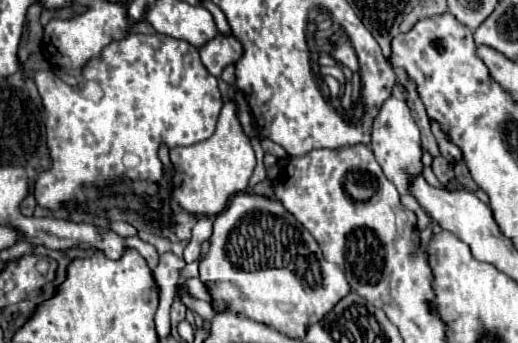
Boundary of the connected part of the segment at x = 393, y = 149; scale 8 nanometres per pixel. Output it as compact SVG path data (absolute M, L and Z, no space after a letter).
M388 98L384 104L382 104L382 110L380 114L374 118L374 128L372 128L372 144L370 144L378 164L382 166L384 174L388 180L392 180L402 196L402 204L406 208L410 208L412 212L416 212L418 216L418 228L424 230L430 222L430 218L426 216L426 212L418 206L418 202L410 196L408 192L408 184L410 184L410 178L418 172L422 172L422 144L420 144L420 130L412 118L412 112L408 108L408 104L404 100L398 100L398 98Z

